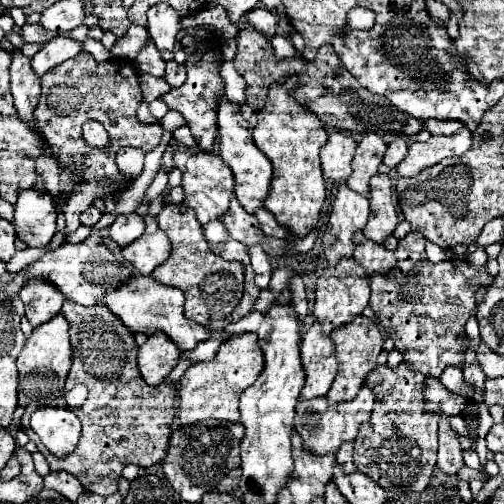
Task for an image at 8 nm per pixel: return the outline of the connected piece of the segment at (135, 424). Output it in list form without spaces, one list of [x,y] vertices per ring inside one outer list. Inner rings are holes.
[[[71,301],[63,303],[65,319],[69,321],[71,347],[73,347],[73,367],[67,375],[65,391],[73,389],[77,383],[89,389],[85,403],[75,411],[81,421],[83,433],[77,449],[65,457],[53,457],[45,445],[37,443],[37,449],[45,455],[51,471],[67,471],[75,475],[85,491],[97,495],[111,495],[117,491],[121,469],[129,463],[139,467],[151,467],[161,463],[167,453],[167,443],[171,437],[171,425],[175,419],[177,405],[177,385],[167,381],[159,387],[149,387],[141,381],[137,371],[137,343],[133,333],[113,317],[105,307],[81,307]]]

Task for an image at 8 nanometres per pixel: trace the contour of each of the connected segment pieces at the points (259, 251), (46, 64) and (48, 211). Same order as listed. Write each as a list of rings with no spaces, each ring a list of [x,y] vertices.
[[[247,247],[249,255],[251,255],[251,265],[255,271],[255,285],[259,289],[267,289],[269,281],[271,281],[271,265],[269,259],[263,251],[263,247]]]
[[[53,37],[33,59],[31,69],[43,77],[55,65],[61,65],[67,59],[73,59],[81,51],[81,43],[67,39],[67,37]]]
[[[21,191],[15,205],[13,227],[29,247],[45,247],[55,235],[57,207],[45,191]]]

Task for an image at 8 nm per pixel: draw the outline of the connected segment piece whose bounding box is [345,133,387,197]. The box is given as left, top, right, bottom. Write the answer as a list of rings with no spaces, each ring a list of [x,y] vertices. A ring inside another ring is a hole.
[[[369,133],[361,139],[353,157],[353,173],[345,181],[349,189],[369,197],[369,179],[377,173],[377,167],[381,165],[385,149],[387,145],[383,143],[383,137],[377,133]]]

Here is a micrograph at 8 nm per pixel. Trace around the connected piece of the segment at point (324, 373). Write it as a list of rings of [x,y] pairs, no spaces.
[[[313,323],[301,339],[301,361],[305,369],[305,385],[299,399],[325,397],[335,379],[337,361],[331,339],[321,333],[321,325],[317,323]]]

